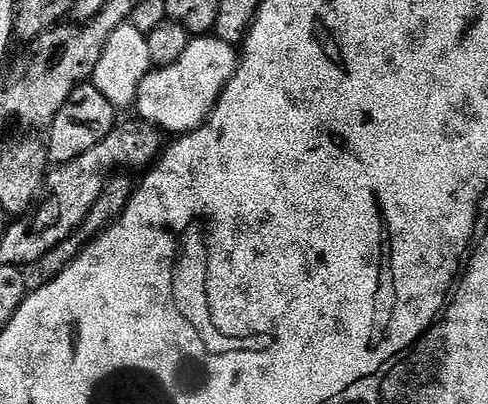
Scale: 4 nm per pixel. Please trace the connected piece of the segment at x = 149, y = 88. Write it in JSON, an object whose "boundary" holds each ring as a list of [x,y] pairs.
{"boundary":[[[214,36],[192,37],[189,48],[185,48],[181,60],[168,66],[152,68],[145,76],[145,80],[141,80],[141,88],[137,92],[134,104],[134,109],[139,110],[138,117],[148,126],[153,126],[156,130],[166,132],[168,135],[171,133],[171,136],[182,136],[195,130],[202,122],[206,122],[215,105],[219,103],[221,92],[235,75],[235,69],[239,67],[240,57],[240,51],[225,40]]]}

